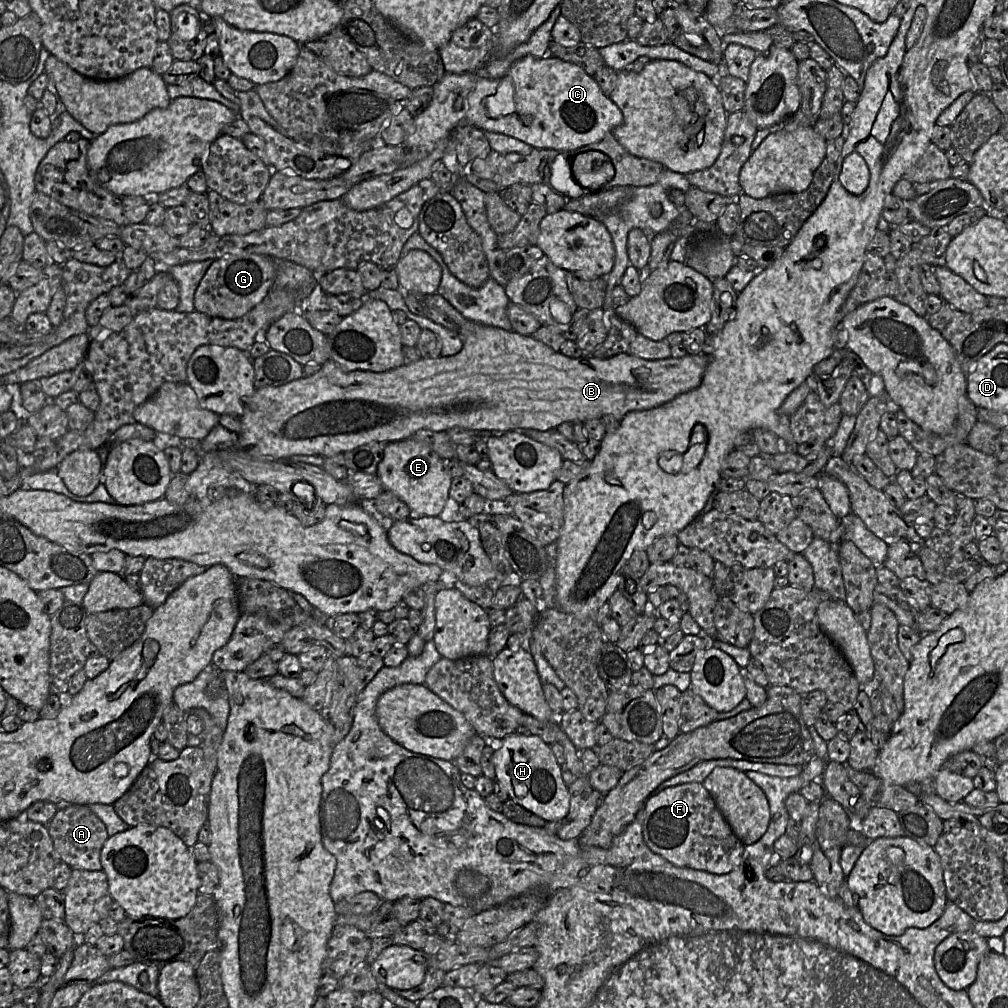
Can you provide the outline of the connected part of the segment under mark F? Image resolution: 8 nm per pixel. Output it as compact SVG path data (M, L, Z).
M685 783L652 794L643 807L642 834L648 848L675 866L727 874L741 865L745 845L733 833L702 783Z

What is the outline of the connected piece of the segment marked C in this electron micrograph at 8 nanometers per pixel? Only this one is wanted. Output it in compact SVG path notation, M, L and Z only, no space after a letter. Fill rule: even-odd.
M546 55L542 58L533 56L521 58L501 78L478 78L475 87L468 95L468 110L460 125L471 125L483 131L504 134L534 149L575 151L601 141L622 122L621 110L603 93L589 74L577 65Z

